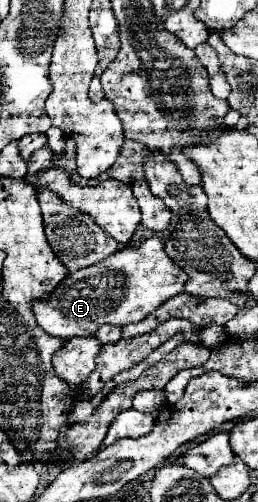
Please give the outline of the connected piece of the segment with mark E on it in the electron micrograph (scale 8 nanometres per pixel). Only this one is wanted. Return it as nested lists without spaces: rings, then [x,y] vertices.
[[[149,237],[137,247],[129,245],[119,249],[103,263],[95,263],[91,267],[69,273],[45,301],[33,301],[33,315],[37,325],[53,337],[87,337],[95,335],[95,331],[105,323],[117,327],[139,323],[169,297],[183,293],[187,279],[189,277],[185,271],[165,253],[163,241],[159,237]]]

